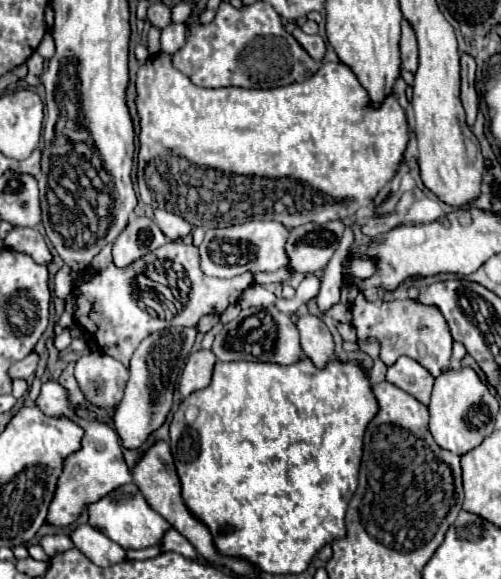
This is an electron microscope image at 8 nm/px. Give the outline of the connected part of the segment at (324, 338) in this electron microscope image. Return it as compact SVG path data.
M308 313L296 321L296 327L300 331L304 355L318 369L324 369L334 355L334 341L332 341L332 333L324 325L322 317Z

